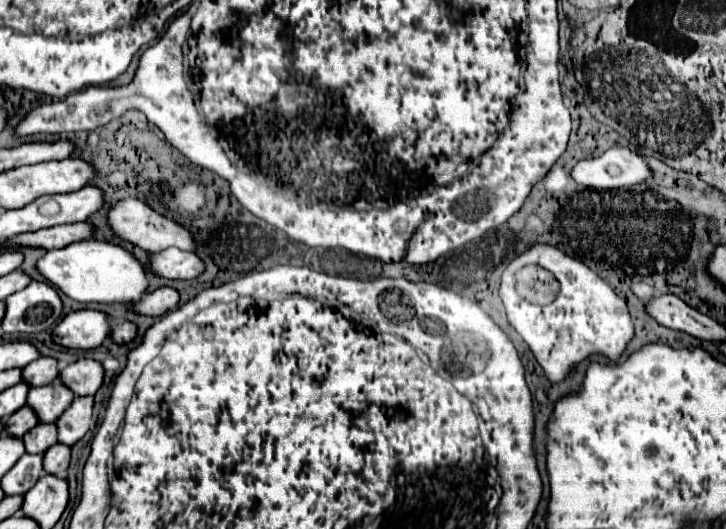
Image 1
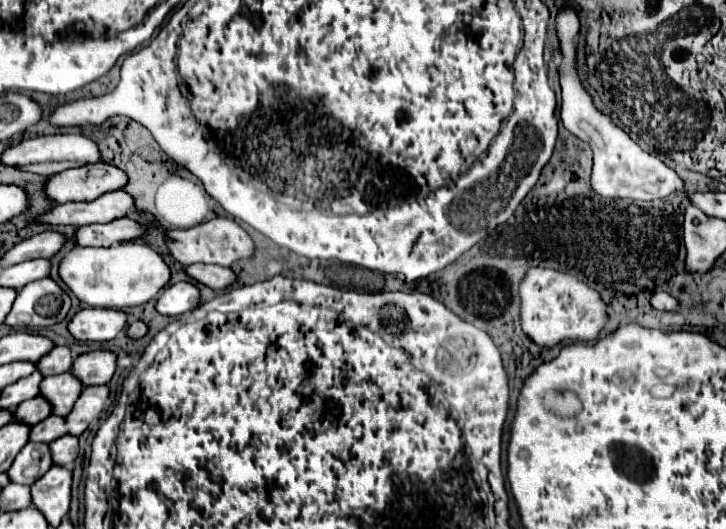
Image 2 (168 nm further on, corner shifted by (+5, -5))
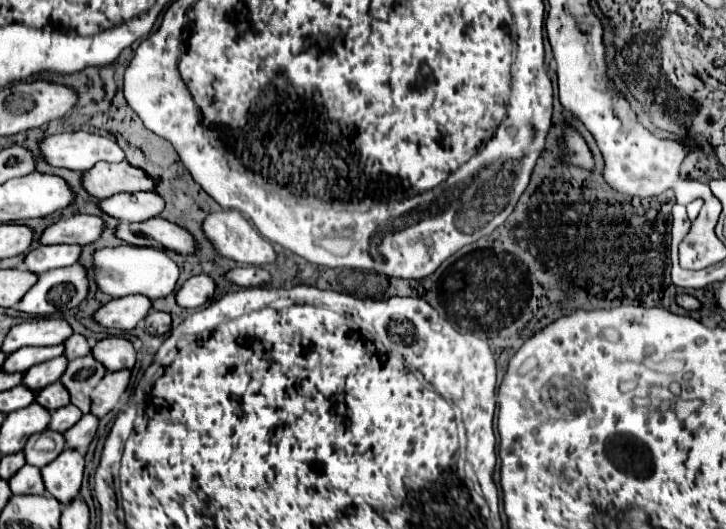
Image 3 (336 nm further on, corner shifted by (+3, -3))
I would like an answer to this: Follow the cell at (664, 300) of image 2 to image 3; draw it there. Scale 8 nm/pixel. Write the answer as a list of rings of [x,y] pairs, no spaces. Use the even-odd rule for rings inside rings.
[[[677,295],[677,305],[681,305],[687,311],[697,311],[701,309],[701,301],[693,295]]]

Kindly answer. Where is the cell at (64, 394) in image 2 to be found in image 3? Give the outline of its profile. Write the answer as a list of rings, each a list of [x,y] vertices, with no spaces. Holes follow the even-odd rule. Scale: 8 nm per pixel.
[[[85,355],[79,359],[73,359],[67,367],[67,371],[61,377],[61,383],[71,393],[71,403],[75,403],[83,413],[89,413],[91,409],[91,391],[93,387],[103,379],[107,369],[93,359],[93,355]]]

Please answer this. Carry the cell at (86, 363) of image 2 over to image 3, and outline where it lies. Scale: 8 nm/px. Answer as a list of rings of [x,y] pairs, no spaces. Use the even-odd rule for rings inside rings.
[[[105,337],[93,347],[93,355],[109,371],[131,369],[137,361],[137,351],[129,339],[123,337]]]

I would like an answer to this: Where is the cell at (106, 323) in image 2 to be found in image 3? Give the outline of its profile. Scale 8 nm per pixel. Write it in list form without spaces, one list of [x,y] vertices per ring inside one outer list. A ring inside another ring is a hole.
[[[129,295],[129,297],[111,299],[95,313],[95,319],[111,329],[131,331],[141,319],[147,317],[149,309],[151,309],[151,301],[145,295]]]

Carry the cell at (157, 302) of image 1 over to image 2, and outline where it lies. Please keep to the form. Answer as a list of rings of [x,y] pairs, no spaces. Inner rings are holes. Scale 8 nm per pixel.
[[[175,283],[161,291],[161,297],[157,299],[155,309],[161,315],[179,317],[195,309],[197,301],[199,301],[199,291],[191,283]]]

